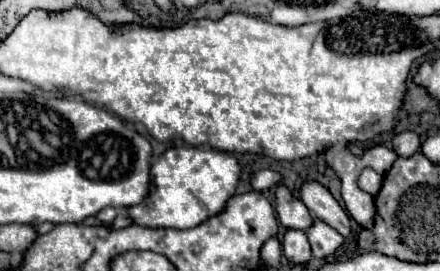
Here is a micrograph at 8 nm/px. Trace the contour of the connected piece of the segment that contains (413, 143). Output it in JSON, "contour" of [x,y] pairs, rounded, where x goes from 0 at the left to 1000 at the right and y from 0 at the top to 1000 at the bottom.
{"contour":[[[911,487],[893,509],[893,554],[911,583],[930,583],[952,561],[952,502],[943,487]]]}

